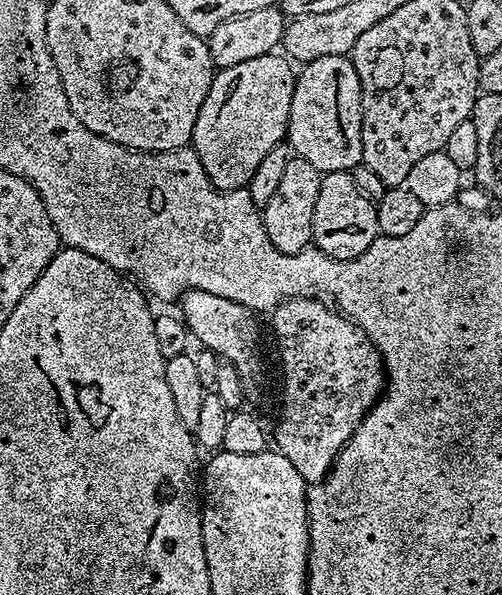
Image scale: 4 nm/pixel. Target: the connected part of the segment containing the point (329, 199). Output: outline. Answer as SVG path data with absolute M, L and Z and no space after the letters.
M325 173L320 178L318 200L314 206L314 227L312 245L330 257L339 261L353 261L362 255L380 236L376 202L366 199L358 191L351 173Z

